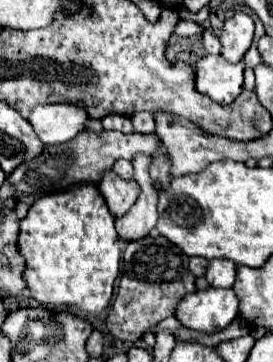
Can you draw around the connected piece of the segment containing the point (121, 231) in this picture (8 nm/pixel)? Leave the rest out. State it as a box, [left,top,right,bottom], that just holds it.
[116,155,158,241]

